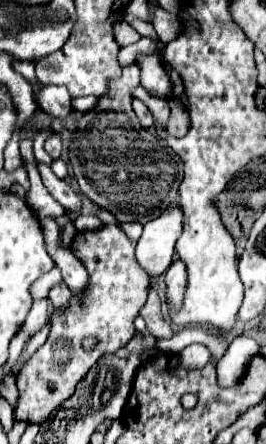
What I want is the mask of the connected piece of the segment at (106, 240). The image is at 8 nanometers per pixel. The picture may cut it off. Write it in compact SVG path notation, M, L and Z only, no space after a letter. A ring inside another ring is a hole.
M102 225L96 231L80 231L72 239L72 249L76 249L76 257L88 271L88 287L84 289L82 297L72 295L66 309L56 309L50 315L50 333L46 343L16 375L16 421L36 425L44 423L44 419L48 419L48 415L72 395L76 383L102 355L122 349L134 337L134 319L146 303L150 289L148 273L140 267L140 263L136 263L136 241L128 239L120 227ZM86 335L94 335L98 339L98 345L92 353L82 349L82 339ZM48 381L54 383L54 391L48 389Z

